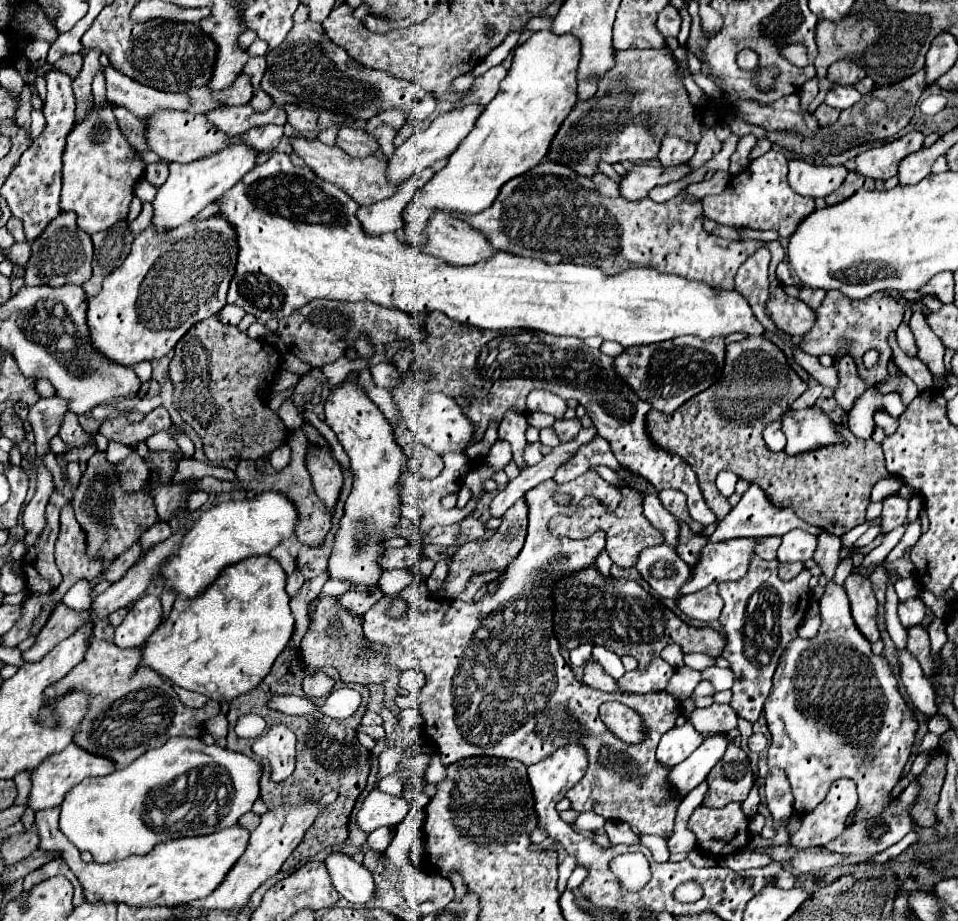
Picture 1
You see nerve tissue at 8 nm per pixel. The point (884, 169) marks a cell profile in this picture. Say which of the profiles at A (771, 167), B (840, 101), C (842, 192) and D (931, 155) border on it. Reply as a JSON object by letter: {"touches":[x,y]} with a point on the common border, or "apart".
{"A":"apart","B":"apart","C":{"touches":[866,176]},"D":{"touches":[904,158]}}

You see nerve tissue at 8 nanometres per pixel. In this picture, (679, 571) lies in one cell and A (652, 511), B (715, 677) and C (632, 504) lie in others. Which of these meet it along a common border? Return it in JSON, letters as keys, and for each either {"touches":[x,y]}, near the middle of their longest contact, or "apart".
{"A":{"touches":[670,547]},"B":"apart","C":{"touches":[645,549]}}

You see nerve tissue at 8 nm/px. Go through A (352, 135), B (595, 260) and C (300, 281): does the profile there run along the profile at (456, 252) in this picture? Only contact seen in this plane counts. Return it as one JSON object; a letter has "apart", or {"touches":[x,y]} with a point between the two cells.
{"A":"apart","B":{"touches":[474,228]},"C":{"touches":[450,262]}}

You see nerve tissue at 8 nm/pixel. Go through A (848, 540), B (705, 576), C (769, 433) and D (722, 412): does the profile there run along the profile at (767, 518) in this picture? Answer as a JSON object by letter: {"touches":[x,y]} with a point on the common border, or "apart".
{"A":"apart","B":{"touches":[734,538]},"C":"apart","D":{"touches":[785,507]}}

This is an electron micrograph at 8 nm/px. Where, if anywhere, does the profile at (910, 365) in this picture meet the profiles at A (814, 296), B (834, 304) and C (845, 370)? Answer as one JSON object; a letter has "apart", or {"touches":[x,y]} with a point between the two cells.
{"A":"apart","B":{"touches":[889,344]},"C":"apart"}

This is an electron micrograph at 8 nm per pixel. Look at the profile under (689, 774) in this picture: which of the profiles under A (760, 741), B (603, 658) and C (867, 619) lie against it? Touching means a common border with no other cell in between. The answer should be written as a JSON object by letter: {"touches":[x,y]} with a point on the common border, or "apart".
{"A":"apart","B":"apart","C":"apart"}

